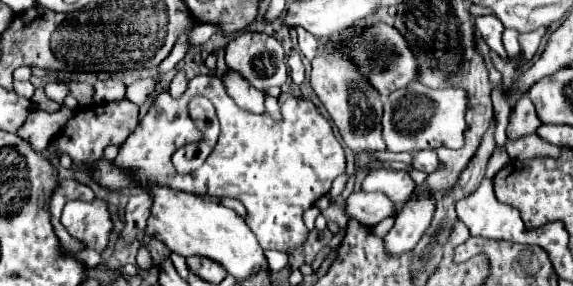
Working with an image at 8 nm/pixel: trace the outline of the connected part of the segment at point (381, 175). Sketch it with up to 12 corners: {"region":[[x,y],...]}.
{"region":[[366,171],[362,191],[384,193],[396,205],[414,191],[406,171]]}

